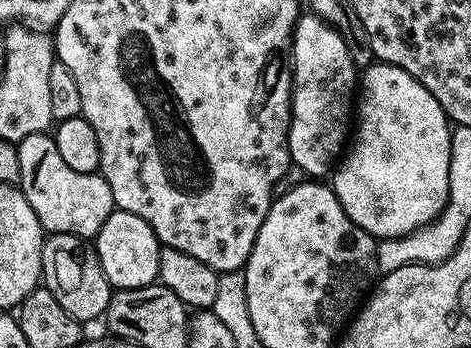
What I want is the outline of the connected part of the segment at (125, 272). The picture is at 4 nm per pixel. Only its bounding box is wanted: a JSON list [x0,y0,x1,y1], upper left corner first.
[95,208,161,290]

